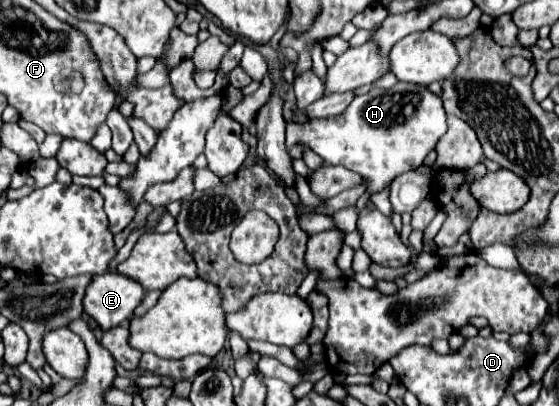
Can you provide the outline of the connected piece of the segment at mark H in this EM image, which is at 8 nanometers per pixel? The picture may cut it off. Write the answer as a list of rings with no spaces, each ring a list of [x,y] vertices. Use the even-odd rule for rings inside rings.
[[[399,82],[387,90],[371,88],[367,94],[357,96],[339,116],[309,120],[303,126],[286,122],[285,145],[289,150],[301,142],[303,146],[315,150],[327,164],[345,166],[371,178],[367,194],[356,202],[359,215],[371,192],[383,190],[395,176],[421,166],[425,156],[435,148],[437,140],[445,132],[447,122],[441,96],[433,94],[427,86]]]

